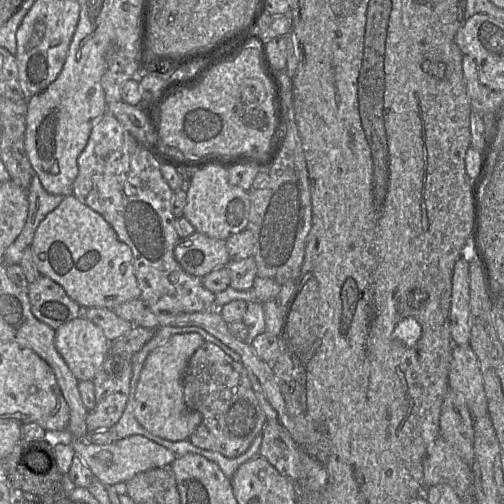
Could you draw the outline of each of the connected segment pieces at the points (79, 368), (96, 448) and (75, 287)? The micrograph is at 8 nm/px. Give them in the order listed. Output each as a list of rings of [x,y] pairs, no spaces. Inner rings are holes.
[[[83,316],[60,326],[55,333],[56,349],[79,381],[94,379],[109,351],[109,344],[101,328]]]
[[[131,435],[103,445],[91,443],[87,439],[73,439],[70,444],[95,478],[106,487],[120,482],[125,483],[143,471],[171,465],[177,458],[171,450],[141,435]]]
[[[74,195],[65,196],[59,206],[40,222],[32,242],[32,253],[40,274],[62,286],[83,309],[113,309],[141,298],[131,249],[118,239],[111,225],[99,213],[81,203]]]

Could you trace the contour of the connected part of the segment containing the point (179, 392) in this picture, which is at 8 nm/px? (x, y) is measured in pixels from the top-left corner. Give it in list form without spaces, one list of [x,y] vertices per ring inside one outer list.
[[[197,333],[173,335],[166,343],[151,351],[146,358],[136,387],[134,415],[140,425],[151,434],[173,442],[189,440],[202,422],[201,413],[189,409],[184,402],[183,377],[191,356],[204,341]]]

